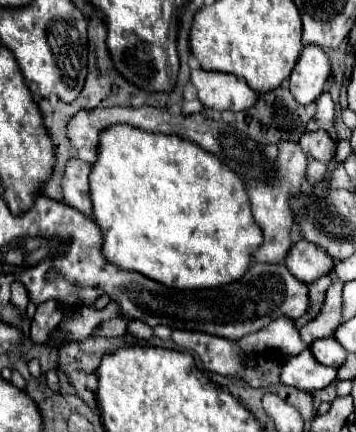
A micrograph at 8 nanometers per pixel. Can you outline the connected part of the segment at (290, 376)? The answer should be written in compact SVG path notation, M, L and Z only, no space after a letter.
M305 350L305 352L289 358L289 362L285 362L281 382L287 386L293 386L297 390L303 390L303 392L313 392L313 390L327 388L335 378L337 378L335 368L317 364L313 354L309 350Z

